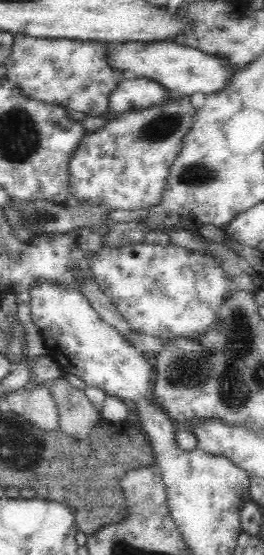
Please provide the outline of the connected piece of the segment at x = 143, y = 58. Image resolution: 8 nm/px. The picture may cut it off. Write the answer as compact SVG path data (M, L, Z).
M173 41L108 43L108 63L126 75L154 80L168 89L173 98L192 96L196 92L214 94L226 87L233 78L234 67L228 59L202 52L197 48Z

